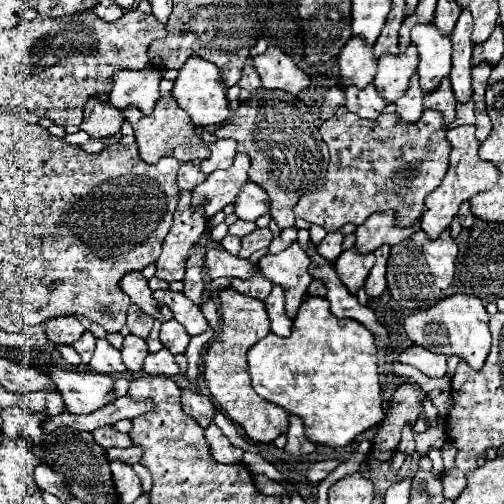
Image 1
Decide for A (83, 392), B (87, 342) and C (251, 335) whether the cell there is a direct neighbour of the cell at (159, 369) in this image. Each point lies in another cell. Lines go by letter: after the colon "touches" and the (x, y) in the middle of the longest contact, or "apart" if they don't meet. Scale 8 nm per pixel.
A: apart
B: apart
C: apart

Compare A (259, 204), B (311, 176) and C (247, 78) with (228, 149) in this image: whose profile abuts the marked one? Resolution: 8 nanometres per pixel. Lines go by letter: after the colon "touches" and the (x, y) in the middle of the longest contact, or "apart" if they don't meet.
A: apart
B: touches (233, 139)
C: apart

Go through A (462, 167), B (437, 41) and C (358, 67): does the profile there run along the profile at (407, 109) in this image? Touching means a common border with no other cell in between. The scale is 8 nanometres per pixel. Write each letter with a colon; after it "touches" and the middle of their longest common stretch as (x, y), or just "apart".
A: apart
B: touches (419, 83)
C: apart

